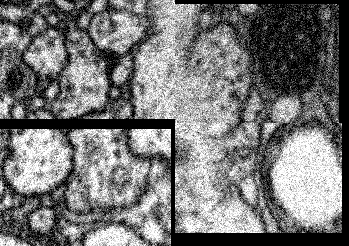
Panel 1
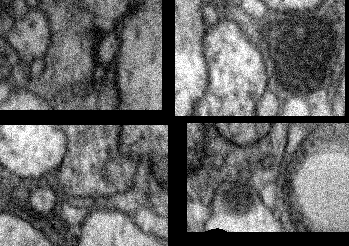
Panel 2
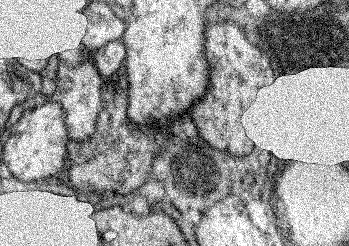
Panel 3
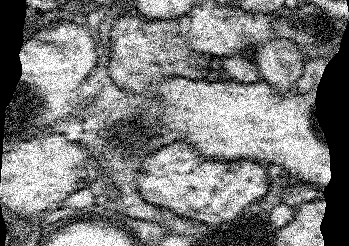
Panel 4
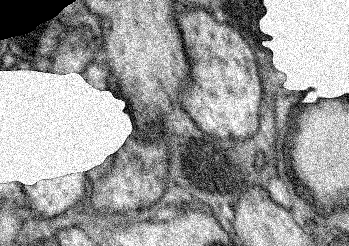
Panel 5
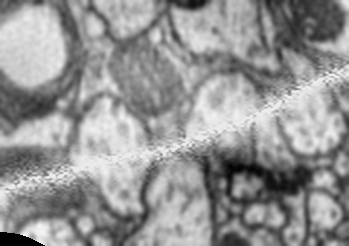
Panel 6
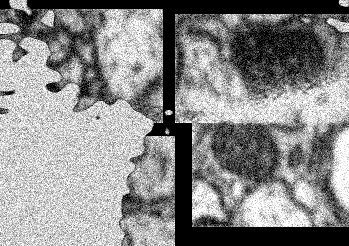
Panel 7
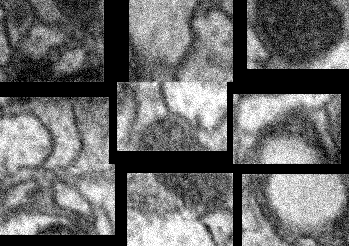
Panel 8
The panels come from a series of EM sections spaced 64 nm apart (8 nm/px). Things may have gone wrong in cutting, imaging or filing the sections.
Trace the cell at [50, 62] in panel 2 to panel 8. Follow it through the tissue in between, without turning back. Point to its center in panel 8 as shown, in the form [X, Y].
[54, 112]

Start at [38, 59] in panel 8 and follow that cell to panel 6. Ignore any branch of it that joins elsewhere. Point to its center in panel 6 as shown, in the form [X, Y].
[257, 213]

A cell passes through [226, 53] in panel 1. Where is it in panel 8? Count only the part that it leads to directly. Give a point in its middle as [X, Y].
[220, 75]

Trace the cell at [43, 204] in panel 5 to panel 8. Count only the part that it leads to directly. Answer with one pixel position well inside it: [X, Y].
[20, 145]

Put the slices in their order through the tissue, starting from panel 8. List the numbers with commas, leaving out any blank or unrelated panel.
8, 6, 7, 5, 3, 4, 1, 2

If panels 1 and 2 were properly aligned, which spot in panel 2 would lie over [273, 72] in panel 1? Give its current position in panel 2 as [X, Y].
[285, 72]

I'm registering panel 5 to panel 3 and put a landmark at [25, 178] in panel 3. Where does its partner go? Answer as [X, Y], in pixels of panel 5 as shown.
[46, 215]

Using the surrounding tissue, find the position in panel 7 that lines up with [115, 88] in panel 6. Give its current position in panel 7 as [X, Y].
[277, 134]

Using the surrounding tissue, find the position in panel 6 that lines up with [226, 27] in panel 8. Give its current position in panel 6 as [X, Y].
[112, 200]

